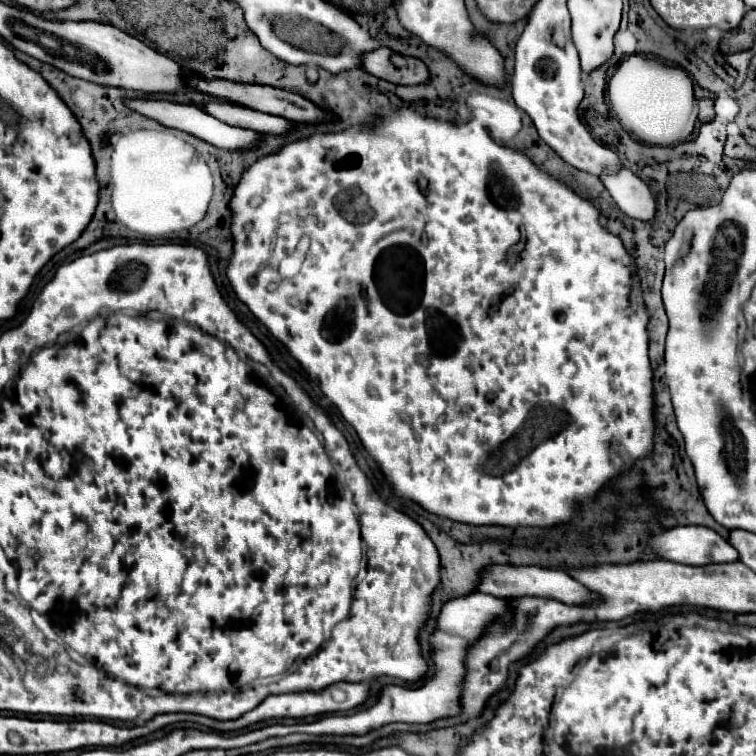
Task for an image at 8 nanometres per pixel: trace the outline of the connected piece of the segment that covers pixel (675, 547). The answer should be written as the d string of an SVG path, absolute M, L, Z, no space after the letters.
M677 525L651 541L653 549L669 561L687 565L709 565L737 561L737 549L709 527Z

